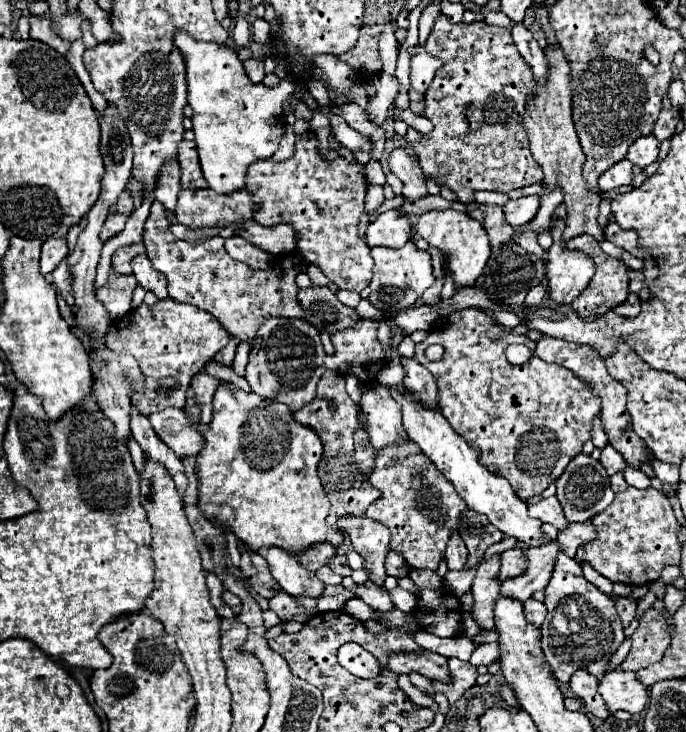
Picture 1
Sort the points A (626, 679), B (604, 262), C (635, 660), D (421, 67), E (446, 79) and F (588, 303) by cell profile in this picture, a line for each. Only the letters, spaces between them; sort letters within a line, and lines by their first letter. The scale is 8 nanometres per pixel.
A
B F
C
D
E

